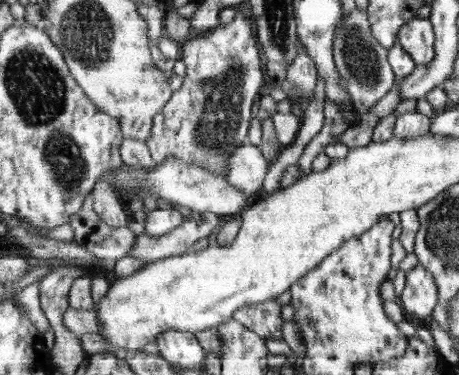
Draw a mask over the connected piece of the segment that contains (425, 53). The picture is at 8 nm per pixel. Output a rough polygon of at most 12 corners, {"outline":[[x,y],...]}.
{"outline":[[415,16],[398,42],[415,65],[434,59],[433,25]]}

